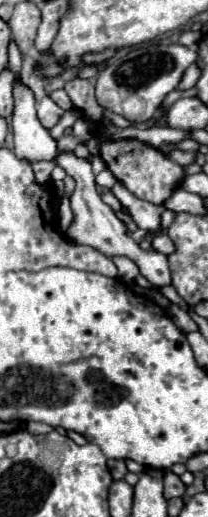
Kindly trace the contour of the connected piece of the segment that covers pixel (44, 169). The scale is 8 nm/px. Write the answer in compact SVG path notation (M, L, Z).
M35 161L33 169L35 169L35 179L37 181L47 181L51 177L51 171L57 167L55 161Z

